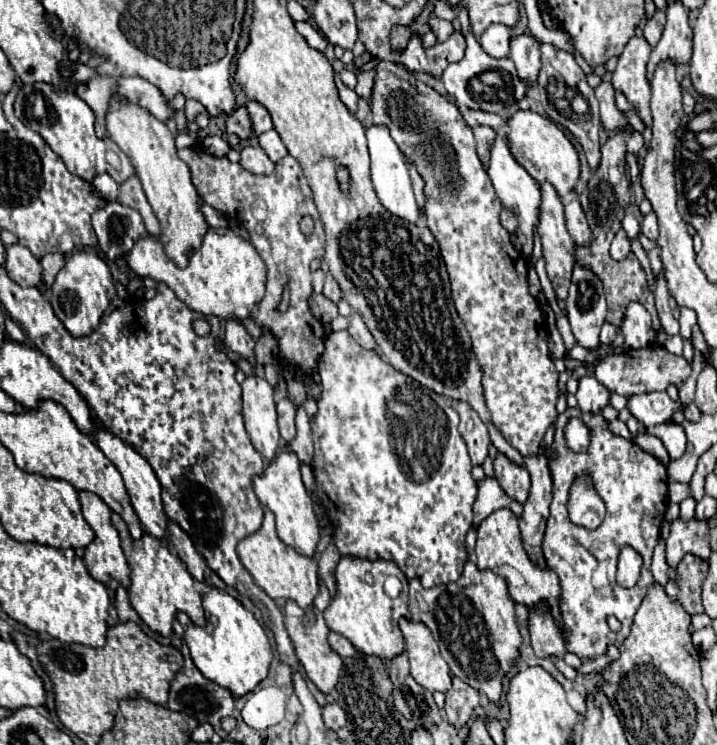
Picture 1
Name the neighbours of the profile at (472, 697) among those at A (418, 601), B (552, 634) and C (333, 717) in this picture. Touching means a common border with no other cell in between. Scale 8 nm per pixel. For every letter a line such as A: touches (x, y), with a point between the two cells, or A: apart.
A: touches (468, 684)
B: apart
C: apart

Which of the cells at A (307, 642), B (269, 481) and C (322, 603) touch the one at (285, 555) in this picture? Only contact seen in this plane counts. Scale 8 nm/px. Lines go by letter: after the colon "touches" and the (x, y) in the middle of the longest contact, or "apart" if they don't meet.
A: touches (297, 603)
B: touches (281, 539)
C: touches (318, 590)

